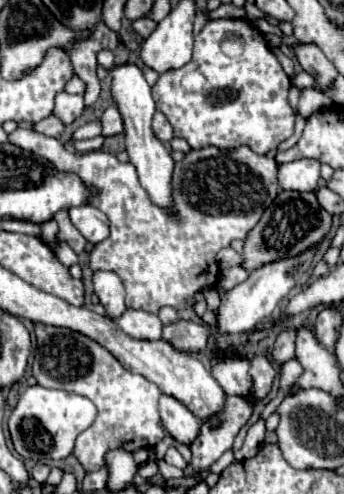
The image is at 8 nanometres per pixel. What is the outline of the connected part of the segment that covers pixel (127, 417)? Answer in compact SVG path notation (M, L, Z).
M34 324L34 332L38 338L38 348L32 374L38 384L44 388L76 392L90 398L98 408L94 424L76 438L74 446L74 456L80 460L86 472L100 470L104 464L104 454L112 448L126 446L126 450L132 452L134 448L146 444L154 448L164 440L166 434L158 414L158 398L162 392L154 382L148 382L144 376L126 370L104 346L80 332L46 324Z

